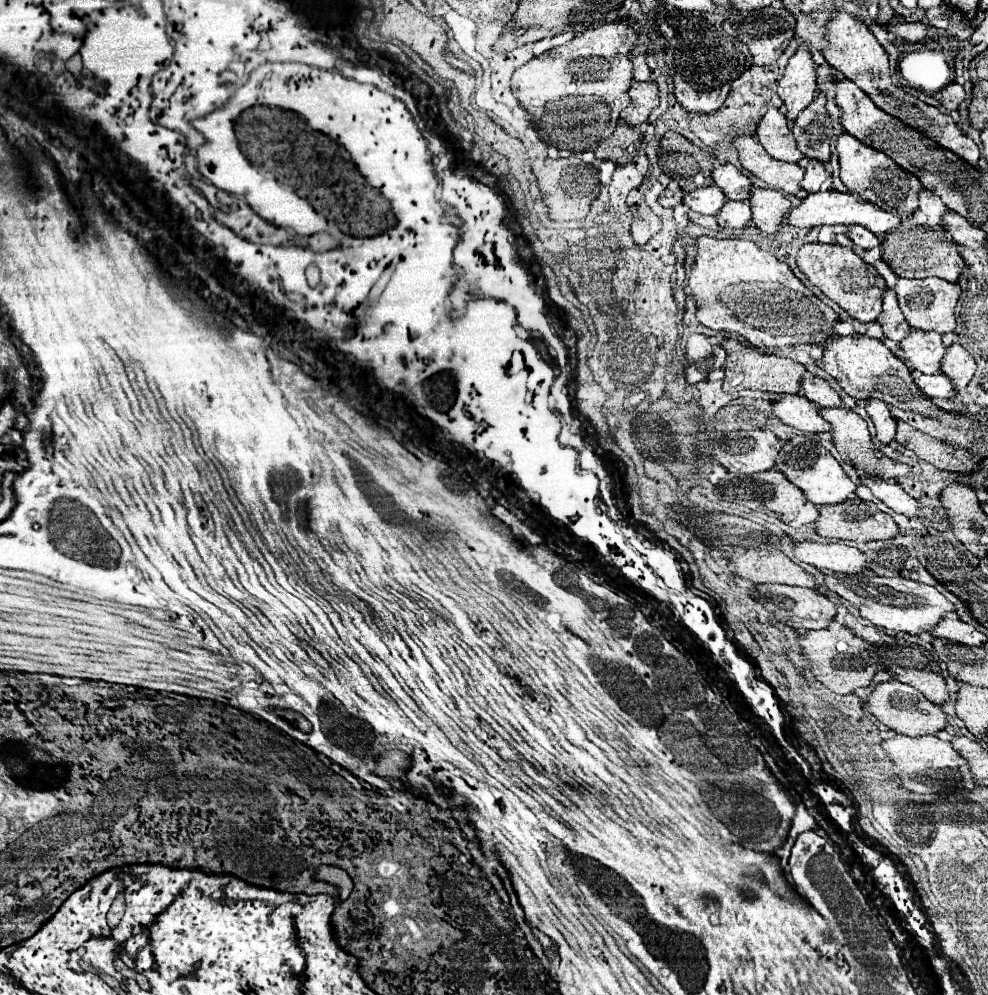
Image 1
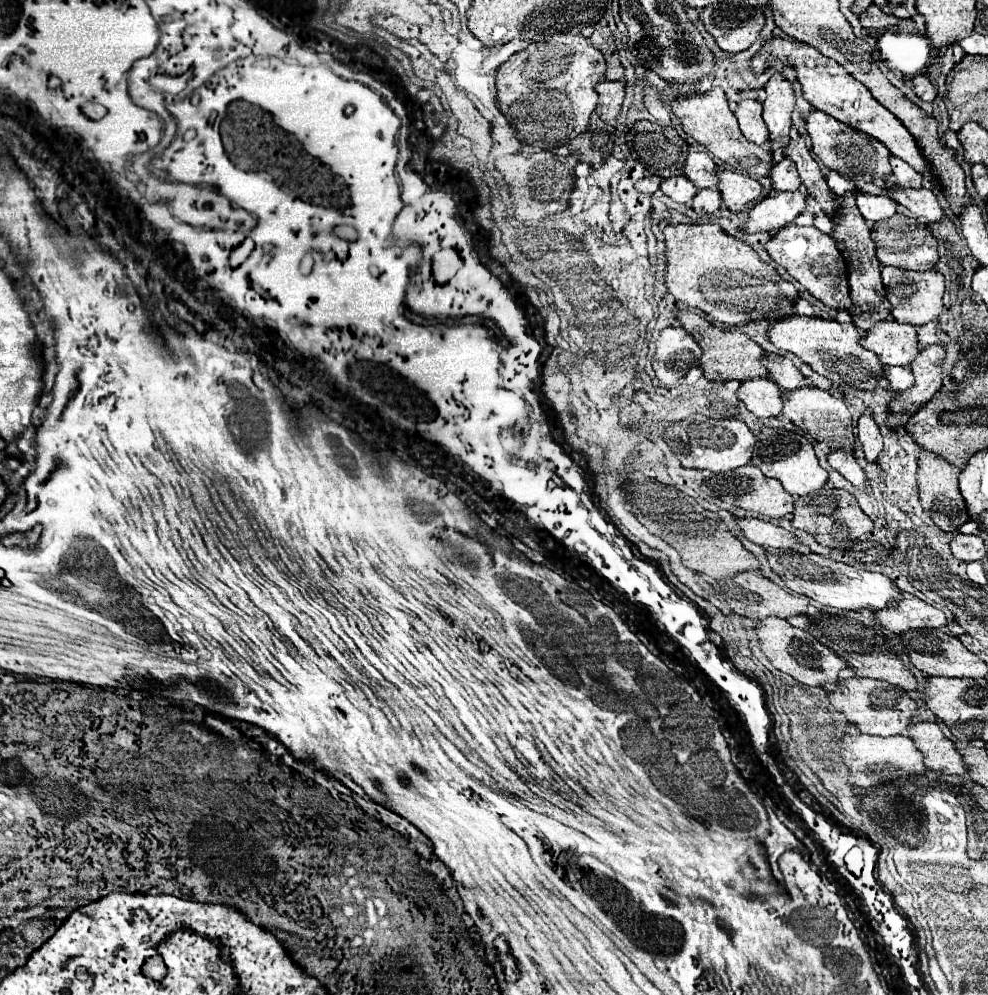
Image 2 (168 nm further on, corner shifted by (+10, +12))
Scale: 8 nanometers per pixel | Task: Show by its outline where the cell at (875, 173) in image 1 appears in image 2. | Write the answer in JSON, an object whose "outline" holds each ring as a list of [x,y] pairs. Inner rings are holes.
{"outline":[[[810,111],[808,117],[804,119],[806,125],[806,133],[810,137],[810,149],[814,155],[820,157],[820,161],[832,169],[838,171],[840,175],[856,181],[856,179],[864,179],[876,185],[882,185],[890,171],[890,151],[874,137],[852,129],[846,123],[836,121],[834,117],[822,113],[822,111]]]}

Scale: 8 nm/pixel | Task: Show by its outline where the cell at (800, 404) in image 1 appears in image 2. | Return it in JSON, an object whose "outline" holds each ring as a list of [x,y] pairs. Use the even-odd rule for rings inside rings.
{"outline":[[[766,377],[740,381],[736,397],[746,405],[750,413],[760,419],[778,417],[782,413],[782,391],[774,381]]]}

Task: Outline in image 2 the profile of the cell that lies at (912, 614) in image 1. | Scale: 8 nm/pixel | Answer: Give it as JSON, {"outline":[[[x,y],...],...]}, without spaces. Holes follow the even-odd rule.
{"outline":[[[766,549],[766,557],[768,557],[772,571],[784,581],[784,585],[792,593],[810,597],[826,607],[848,609],[848,611],[870,609],[870,607],[880,609],[880,607],[886,607],[892,599],[902,595],[900,589],[888,577],[880,573],[868,573],[862,569],[854,569],[850,565],[832,561],[816,553],[800,553],[792,549]]]}

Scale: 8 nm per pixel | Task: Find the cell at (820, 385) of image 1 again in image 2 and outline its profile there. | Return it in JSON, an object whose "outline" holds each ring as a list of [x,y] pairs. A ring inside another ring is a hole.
{"outline":[[[768,355],[764,359],[764,367],[768,369],[768,377],[774,383],[778,383],[782,389],[796,389],[800,385],[806,385],[806,379],[802,377],[802,373],[786,357]]]}

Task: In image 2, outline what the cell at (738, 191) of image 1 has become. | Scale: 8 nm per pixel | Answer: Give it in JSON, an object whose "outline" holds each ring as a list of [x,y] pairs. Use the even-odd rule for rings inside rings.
{"outline":[[[688,153],[686,165],[684,165],[684,177],[688,177],[698,189],[710,187],[716,189],[718,185],[718,175],[716,175],[716,165],[710,159],[708,153]]]}

